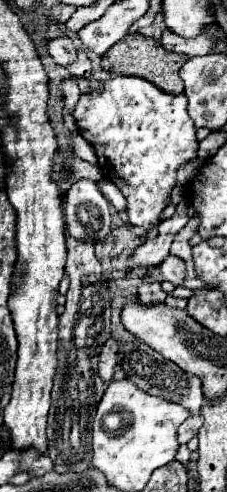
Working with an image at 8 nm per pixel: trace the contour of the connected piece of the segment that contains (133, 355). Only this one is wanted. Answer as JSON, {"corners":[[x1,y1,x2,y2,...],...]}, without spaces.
{"corners":[[132,340,132,342,128,342,122,348,122,368,126,372,126,378,130,378,132,382,136,382,136,386,140,386,142,390,146,390,146,392,150,392,154,396,160,396,164,400,178,402,178,404,190,408,190,418,178,428,178,440,182,444,188,444,198,434,198,430,202,426,200,406,202,406,202,400,204,400,204,394,202,394,202,382,200,382,200,378,194,376,194,374,184,372,174,362,162,358,158,352,154,352,150,346,146,346,140,340]]}

